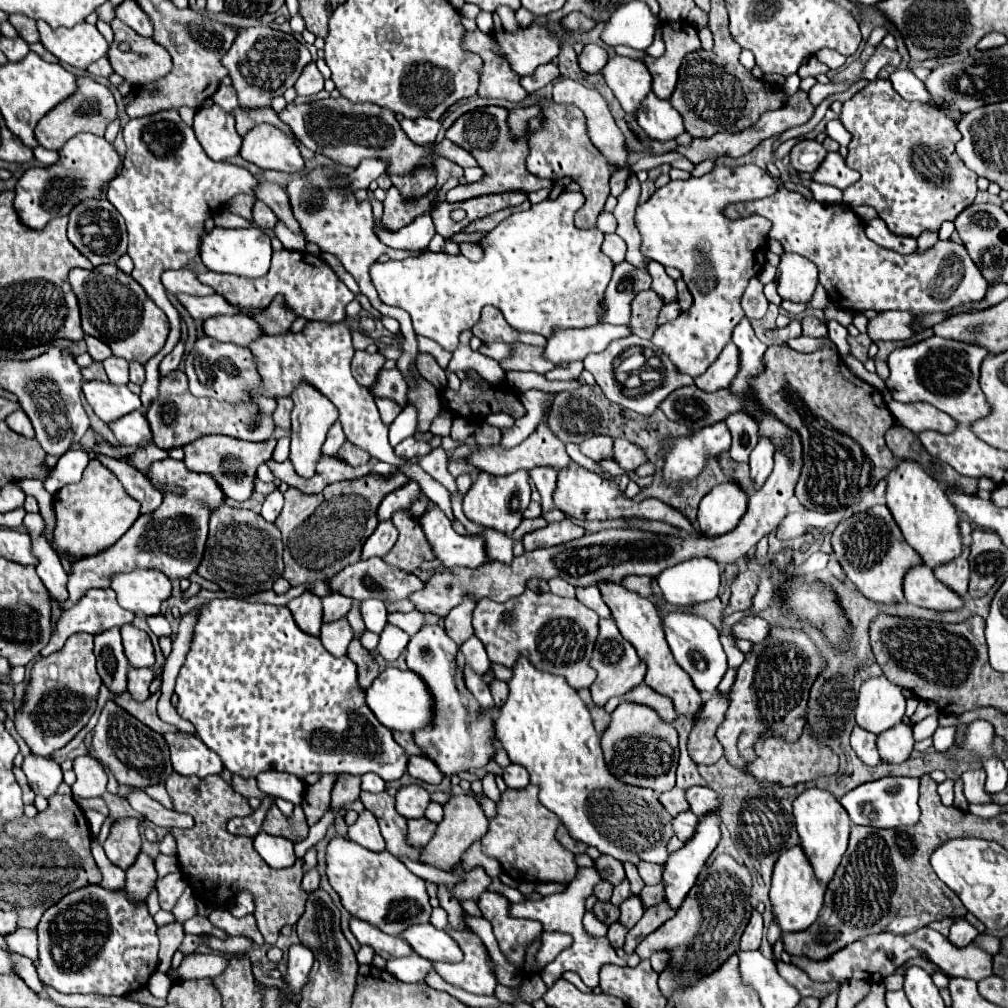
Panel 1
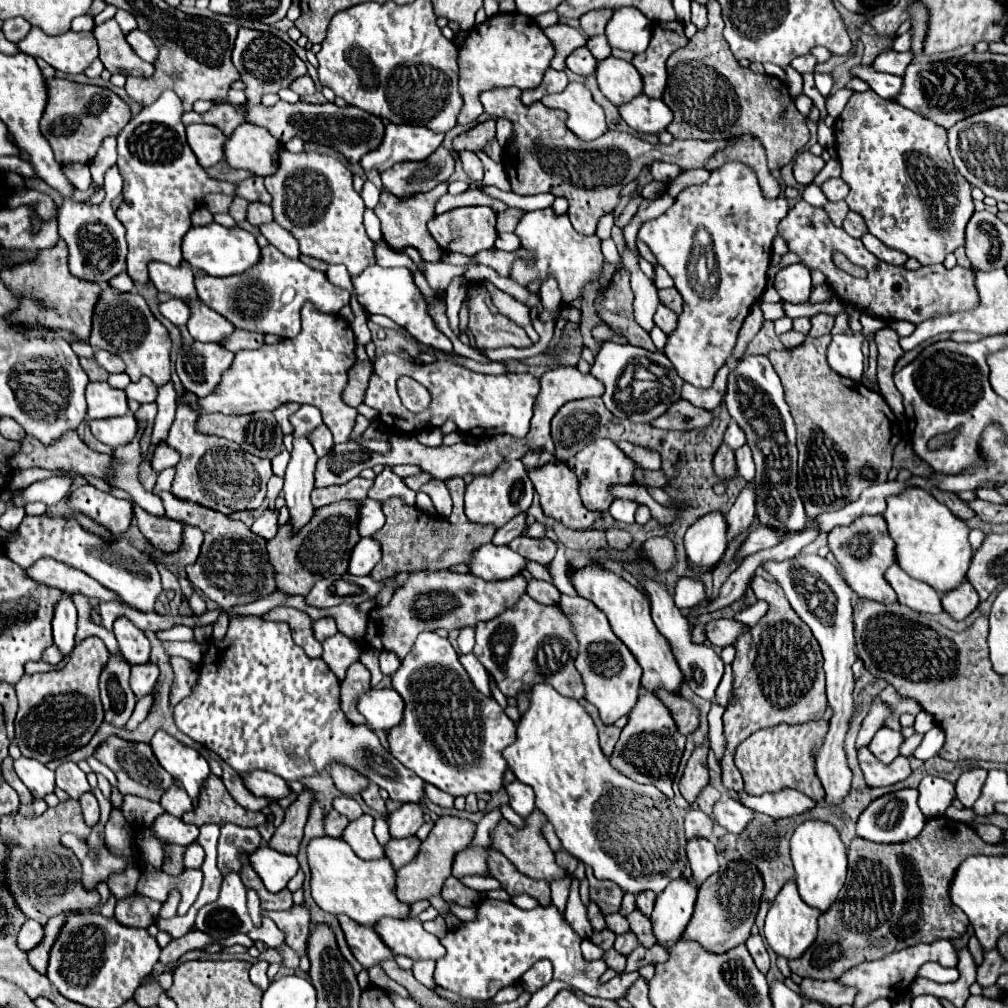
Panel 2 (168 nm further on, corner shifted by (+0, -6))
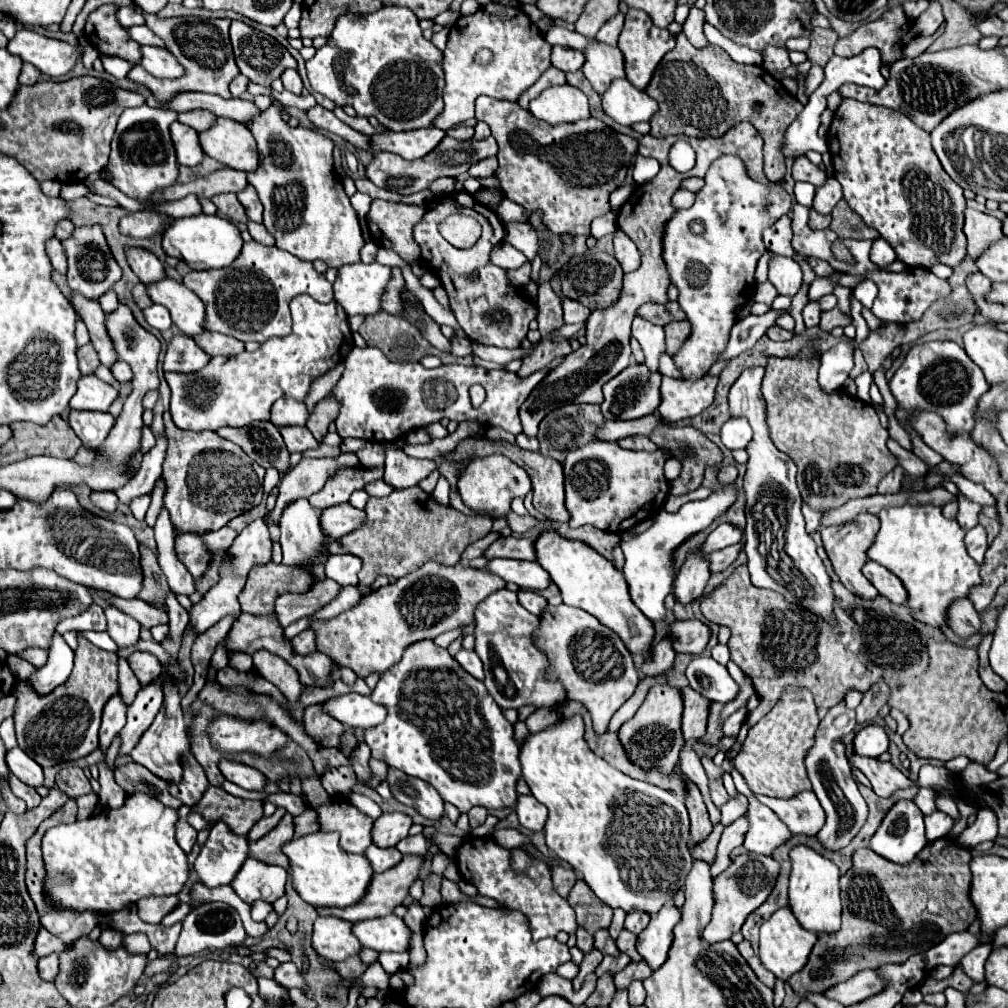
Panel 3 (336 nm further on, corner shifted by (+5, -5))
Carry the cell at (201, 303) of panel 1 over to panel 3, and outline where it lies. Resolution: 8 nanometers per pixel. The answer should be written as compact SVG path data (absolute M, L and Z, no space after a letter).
M152 304L150 308L144 308L144 310L142 310L142 314L144 314L146 322L148 322L152 328L160 330L160 332L164 332L164 330L168 330L168 328L172 326L172 318L170 318L170 312L168 312L164 306Z

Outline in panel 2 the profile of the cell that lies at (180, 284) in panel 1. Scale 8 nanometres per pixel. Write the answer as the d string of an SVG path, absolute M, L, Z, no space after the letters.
M151 261L149 263L149 277L159 291L169 293L171 297L197 299L195 277L189 267L175 267L173 269L173 267L167 267L165 263Z

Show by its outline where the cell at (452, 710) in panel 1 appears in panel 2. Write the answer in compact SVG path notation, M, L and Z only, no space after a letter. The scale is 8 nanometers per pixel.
M421 633L393 675L393 689L405 701L405 717L399 727L389 729L389 745L391 753L405 767L453 797L501 789L503 773L507 769L503 749L515 741L517 725L505 715L503 707L493 697L485 697L473 687L467 671L457 659L457 651L447 637L439 637L437 633Z

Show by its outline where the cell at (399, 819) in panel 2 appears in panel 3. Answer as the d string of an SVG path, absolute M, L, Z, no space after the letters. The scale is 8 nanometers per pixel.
M400 812L382 814L378 820L374 820L372 842L378 848L396 846L400 840L404 840L408 836L410 826L412 826L412 820L406 814L400 814Z

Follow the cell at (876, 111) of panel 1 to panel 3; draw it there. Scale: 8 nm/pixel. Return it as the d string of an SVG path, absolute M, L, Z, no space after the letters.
M844 98L834 112L834 120L828 130L828 150L834 164L834 178L842 184L844 200L862 216L866 226L876 228L880 236L890 242L906 266L930 268L934 264L946 264L954 268L968 256L966 236L962 232L966 208L962 188L954 184L940 166L930 146L930 134L918 128L906 114Z

